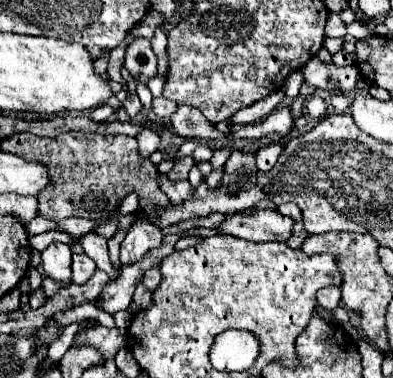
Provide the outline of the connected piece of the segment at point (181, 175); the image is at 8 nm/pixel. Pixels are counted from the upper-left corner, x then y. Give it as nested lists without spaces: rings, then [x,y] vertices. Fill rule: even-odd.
[[[183,156],[179,162],[177,162],[177,166],[167,174],[167,178],[171,180],[171,182],[179,182],[179,180],[187,180],[187,176],[189,176],[189,170],[193,168],[193,166],[197,166],[199,162],[197,160],[193,160],[193,156]]]

